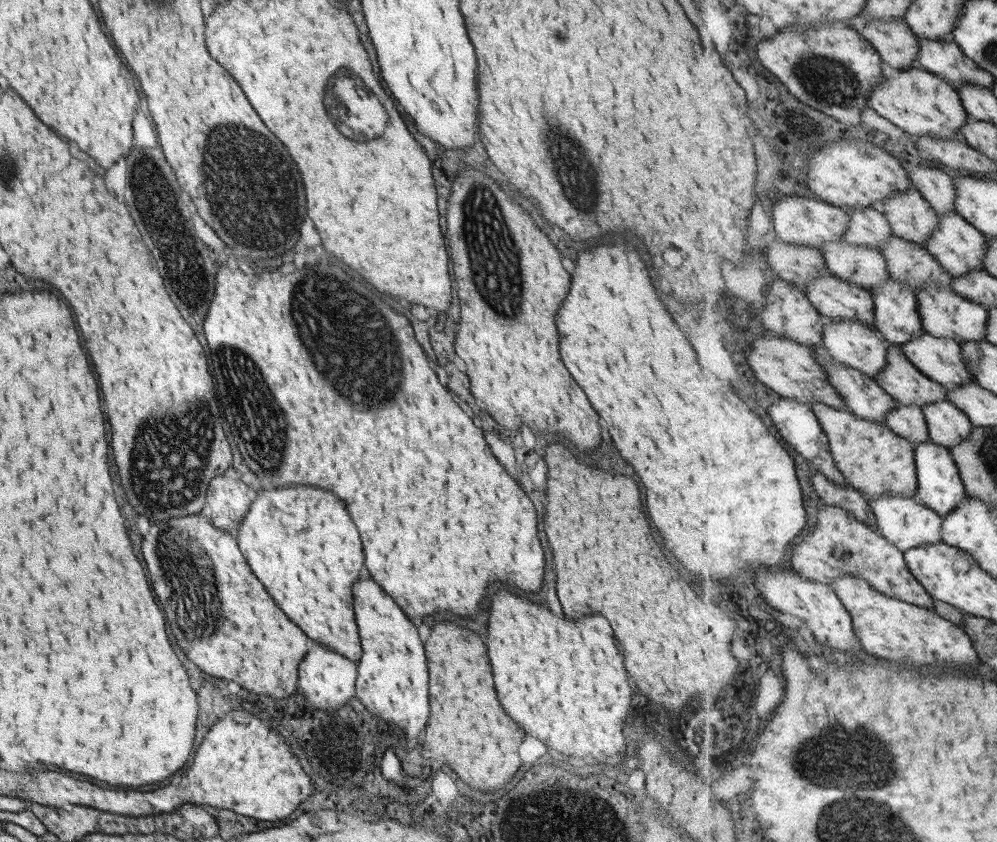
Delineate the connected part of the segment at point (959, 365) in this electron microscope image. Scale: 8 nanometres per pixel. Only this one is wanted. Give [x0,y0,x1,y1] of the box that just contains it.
[902,332,976,390]

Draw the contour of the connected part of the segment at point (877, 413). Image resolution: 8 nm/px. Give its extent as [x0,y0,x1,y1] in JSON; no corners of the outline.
[813,345,899,423]

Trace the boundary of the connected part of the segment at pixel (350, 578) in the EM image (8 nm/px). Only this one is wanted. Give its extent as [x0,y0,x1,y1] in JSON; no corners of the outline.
[235,486,364,662]

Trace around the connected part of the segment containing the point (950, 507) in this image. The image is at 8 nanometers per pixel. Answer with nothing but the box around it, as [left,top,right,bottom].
[916,442,968,517]

